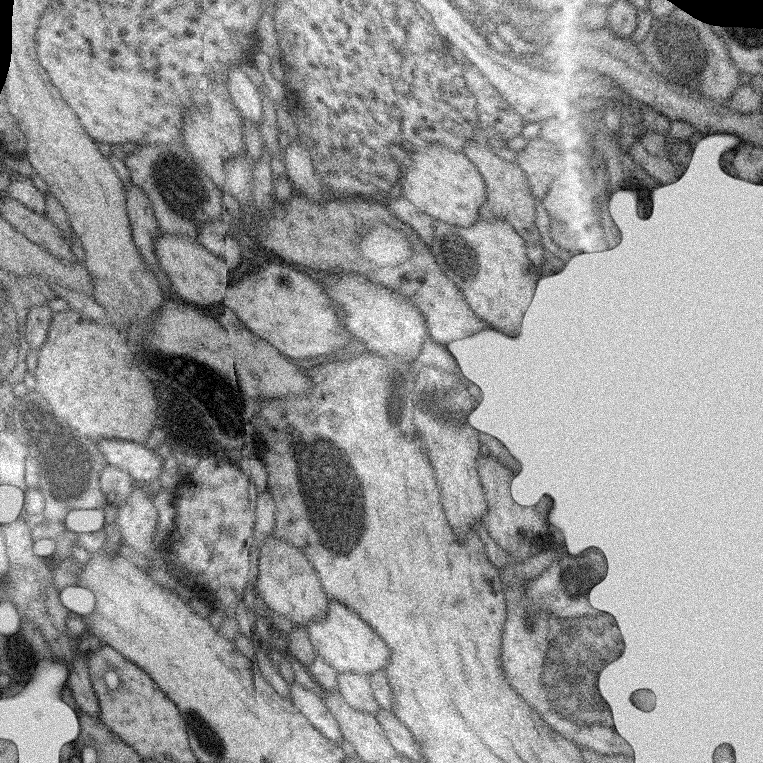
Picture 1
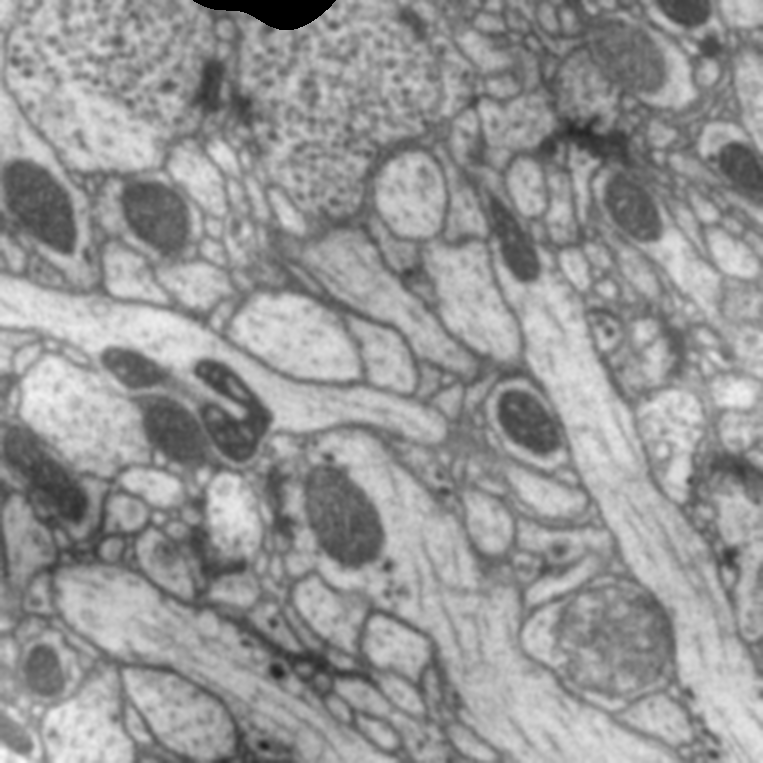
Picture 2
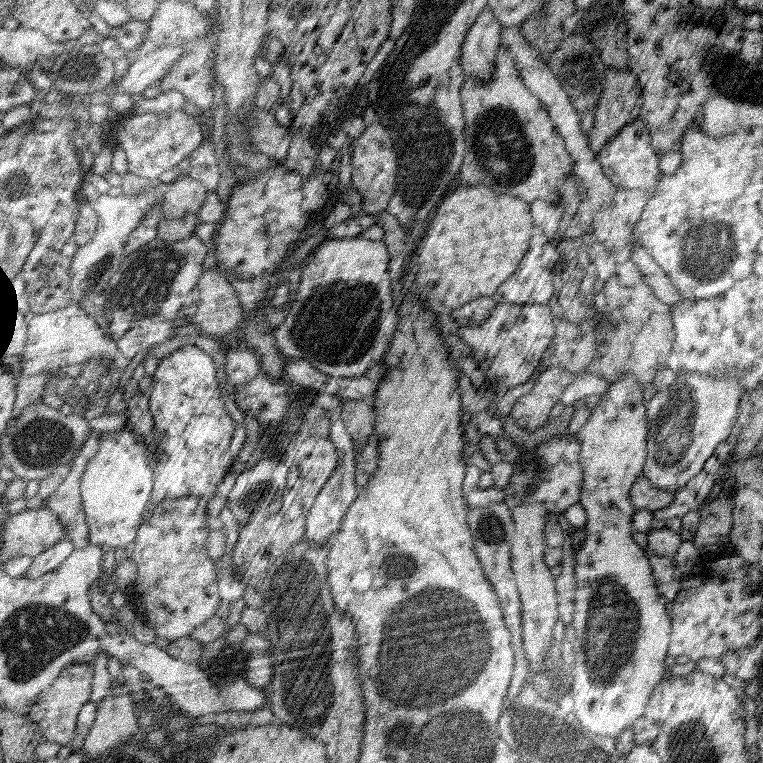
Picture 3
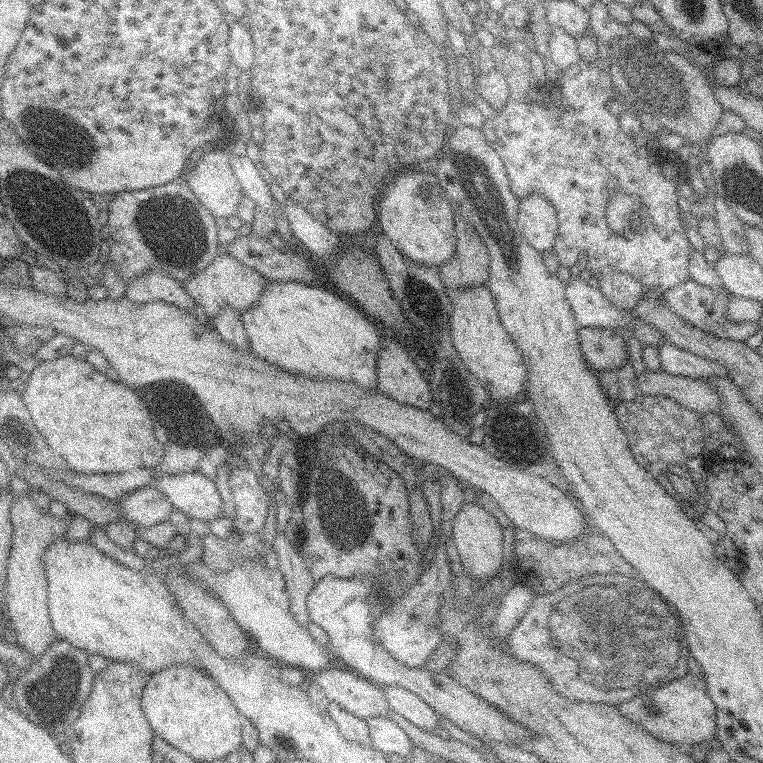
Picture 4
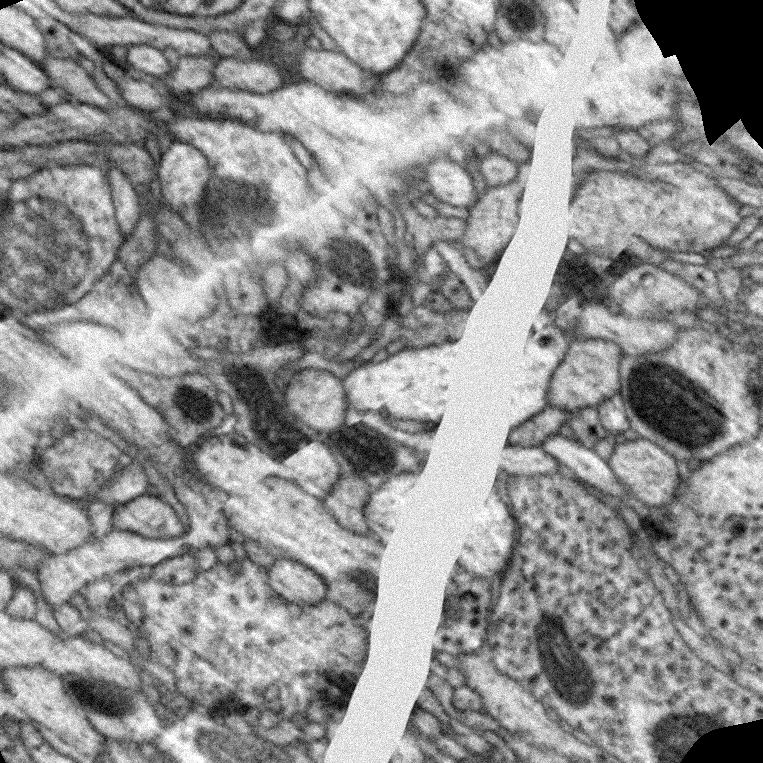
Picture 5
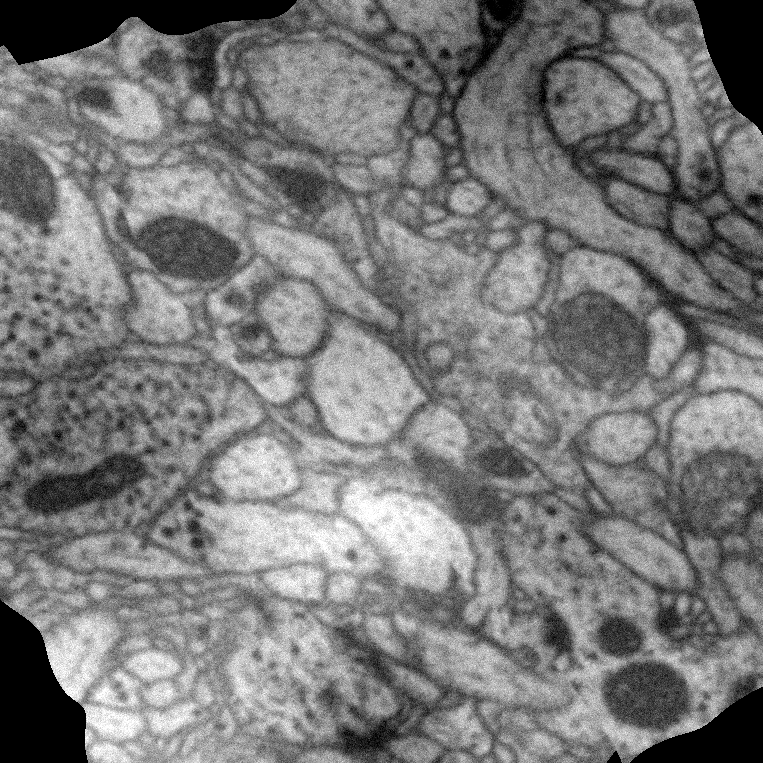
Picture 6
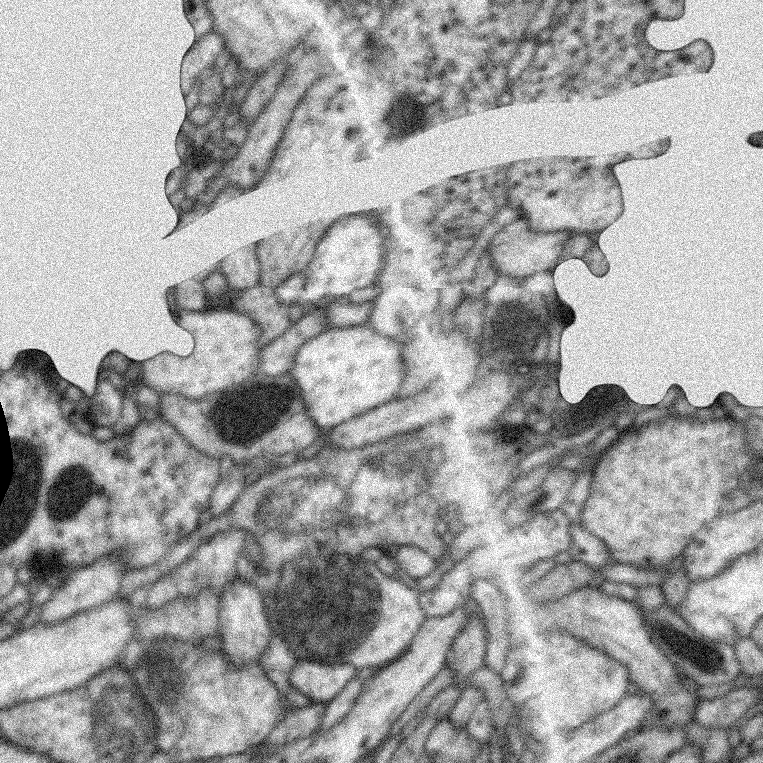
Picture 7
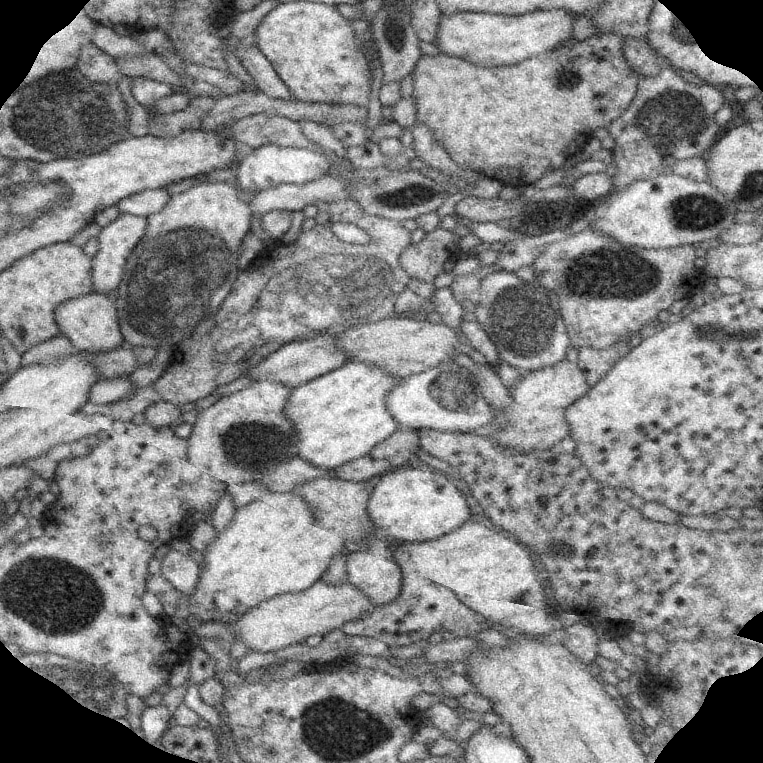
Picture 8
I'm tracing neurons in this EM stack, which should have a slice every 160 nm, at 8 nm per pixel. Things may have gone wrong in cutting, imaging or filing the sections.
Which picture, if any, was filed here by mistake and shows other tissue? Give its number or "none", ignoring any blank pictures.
3

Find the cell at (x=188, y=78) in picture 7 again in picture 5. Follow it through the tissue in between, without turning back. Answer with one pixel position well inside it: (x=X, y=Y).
(x=405, y=755)

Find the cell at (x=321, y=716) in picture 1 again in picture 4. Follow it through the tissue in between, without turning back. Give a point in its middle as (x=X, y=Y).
(x=386, y=735)

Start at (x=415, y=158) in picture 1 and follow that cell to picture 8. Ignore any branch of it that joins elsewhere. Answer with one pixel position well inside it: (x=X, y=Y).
(x=413, y=504)

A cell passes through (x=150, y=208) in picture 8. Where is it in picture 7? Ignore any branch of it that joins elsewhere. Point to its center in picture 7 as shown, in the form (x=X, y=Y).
(x=336, y=710)

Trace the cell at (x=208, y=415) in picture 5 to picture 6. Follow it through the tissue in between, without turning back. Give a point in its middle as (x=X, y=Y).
(x=639, y=687)

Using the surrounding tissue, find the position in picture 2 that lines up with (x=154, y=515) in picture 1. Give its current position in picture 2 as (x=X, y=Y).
(x=163, y=535)

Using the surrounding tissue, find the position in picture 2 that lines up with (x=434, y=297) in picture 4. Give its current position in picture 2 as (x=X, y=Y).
(x=435, y=280)

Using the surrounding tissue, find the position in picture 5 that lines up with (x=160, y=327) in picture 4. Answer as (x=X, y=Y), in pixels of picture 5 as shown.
(x=647, y=311)

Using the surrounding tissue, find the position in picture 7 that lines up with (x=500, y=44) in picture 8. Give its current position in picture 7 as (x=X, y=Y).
(x=707, y=547)

